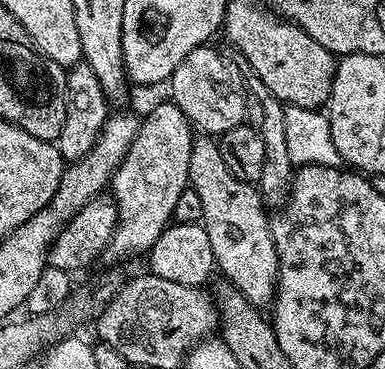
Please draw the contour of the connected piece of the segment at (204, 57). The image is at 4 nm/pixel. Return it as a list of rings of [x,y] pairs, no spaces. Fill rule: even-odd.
[[[211,45],[195,47],[193,53],[177,65],[169,80],[170,102],[175,103],[185,113],[196,132],[212,137],[224,135],[229,129],[244,126],[247,106],[243,100],[243,88],[237,78],[237,71],[230,67]]]

